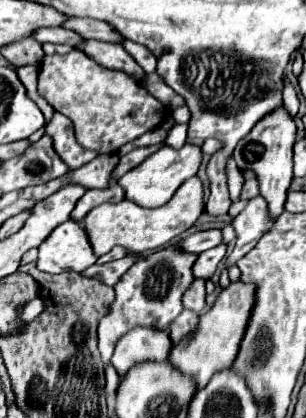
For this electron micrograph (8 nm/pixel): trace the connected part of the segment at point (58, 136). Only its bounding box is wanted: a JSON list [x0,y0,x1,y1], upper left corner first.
[46,112,98,170]

